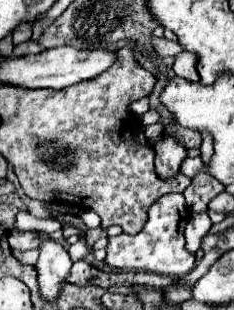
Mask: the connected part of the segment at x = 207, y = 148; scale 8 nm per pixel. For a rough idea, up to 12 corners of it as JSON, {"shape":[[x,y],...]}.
{"shape":[[201,133],[201,159],[207,167],[213,157],[213,139],[209,133]]}

